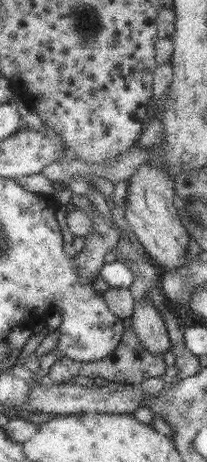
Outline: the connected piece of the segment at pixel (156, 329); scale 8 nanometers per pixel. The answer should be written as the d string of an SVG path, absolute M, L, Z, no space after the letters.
M144 295L133 310L132 328L142 346L152 354L164 354L170 350L172 344L166 324L149 296Z

